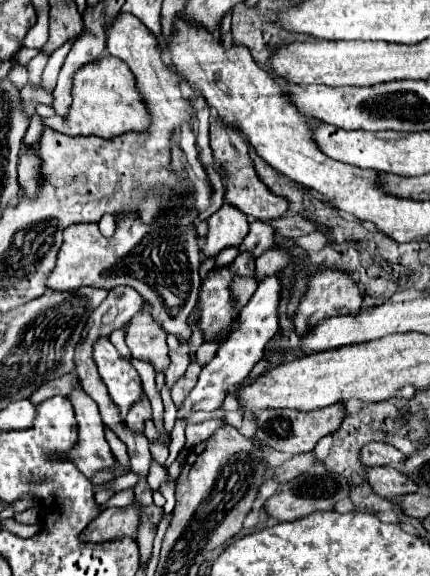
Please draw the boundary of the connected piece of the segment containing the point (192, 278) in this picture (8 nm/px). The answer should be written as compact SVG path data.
M176 209L174 213L162 215L152 225L144 225L132 213L124 213L116 221L116 233L110 239L102 237L96 223L70 225L68 229L64 229L64 243L62 243L62 247L58 251L56 267L50 273L50 277L46 281L46 287L52 289L52 291L76 291L76 289L80 289L84 285L90 285L90 287L110 291L110 289L114 289L118 285L130 285L146 301L150 301L154 319L158 319L158 323L168 333L174 333L176 337L188 339L192 331L188 329L186 319L188 319L190 311L194 309L194 305L198 301L198 291L200 291L200 275L198 275L198 269L200 269L200 245L198 245L196 229L192 227L192 221L196 217L198 217L196 209Z

